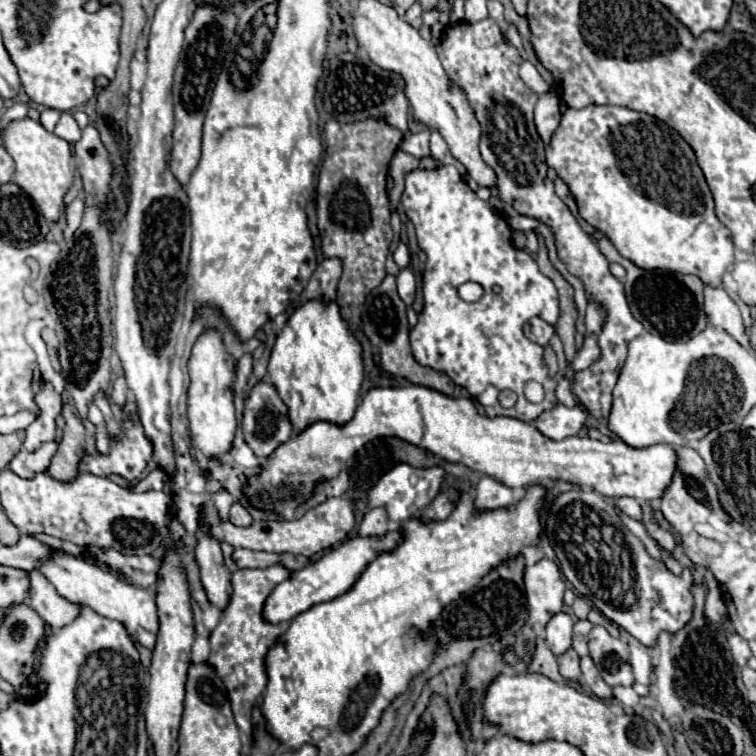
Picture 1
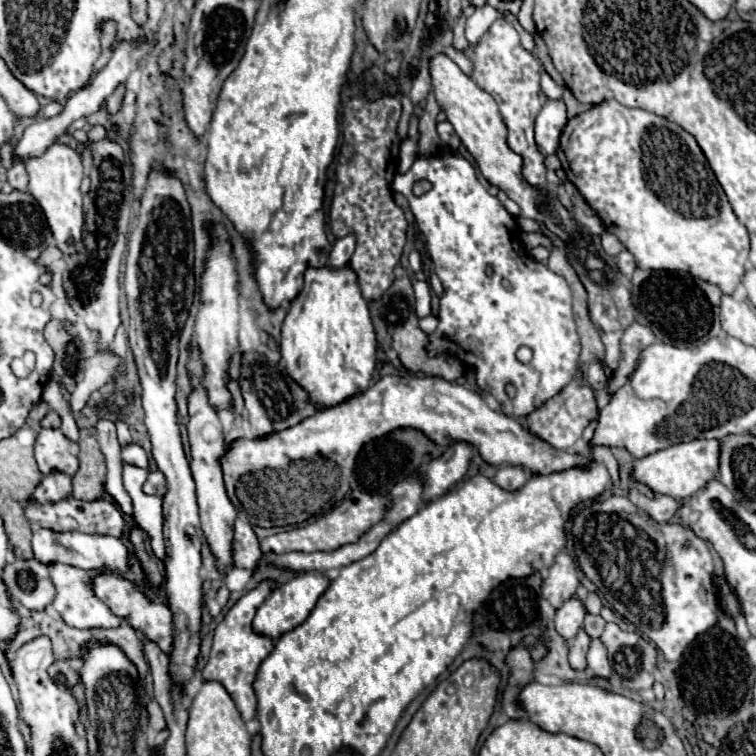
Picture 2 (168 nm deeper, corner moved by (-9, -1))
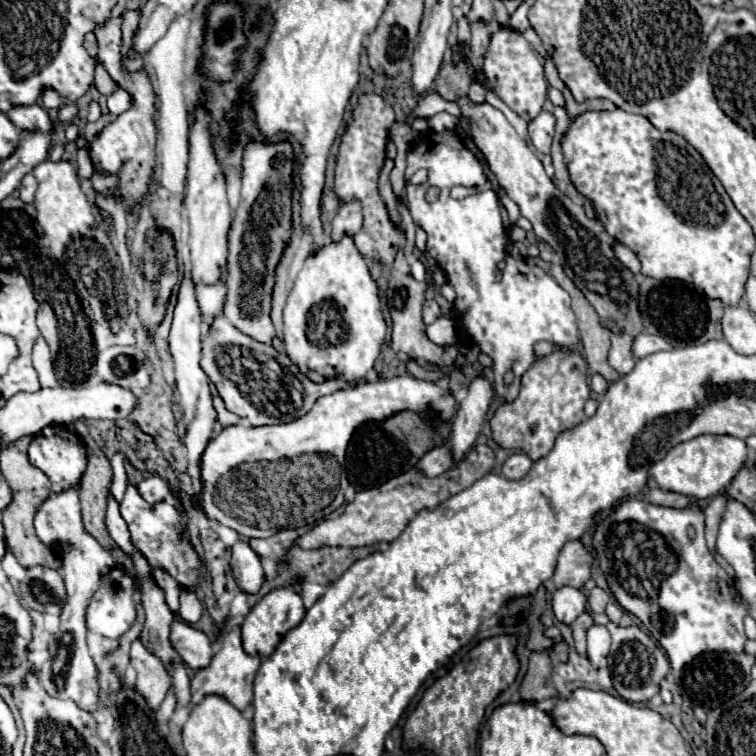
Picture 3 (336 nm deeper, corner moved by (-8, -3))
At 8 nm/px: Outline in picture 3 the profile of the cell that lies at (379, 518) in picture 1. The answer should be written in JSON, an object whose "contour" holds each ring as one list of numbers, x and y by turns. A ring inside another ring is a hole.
{"contour":[[435,447,419,459,415,469,425,477,437,477,437,475,445,473,447,469,451,469,451,465,453,465,453,459,451,459,449,451,445,447]]}

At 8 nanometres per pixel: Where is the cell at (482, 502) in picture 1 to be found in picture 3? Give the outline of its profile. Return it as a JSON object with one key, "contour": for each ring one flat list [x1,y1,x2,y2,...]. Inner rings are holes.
{"contour":[[517,453,517,455,511,455,505,463,503,463,503,469,501,469,501,475,505,479,511,479,511,481,517,481,517,479,523,479,527,475,527,471,531,469,533,461,523,455,523,453]]}

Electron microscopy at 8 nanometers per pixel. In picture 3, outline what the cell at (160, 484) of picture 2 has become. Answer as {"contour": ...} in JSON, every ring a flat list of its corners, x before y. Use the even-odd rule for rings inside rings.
{"contour":[[151,475,147,479,143,479,139,485,137,485,141,497,149,503,157,503,157,501,165,501,169,499,171,501,171,491,169,491,169,485,159,477,159,475]]}

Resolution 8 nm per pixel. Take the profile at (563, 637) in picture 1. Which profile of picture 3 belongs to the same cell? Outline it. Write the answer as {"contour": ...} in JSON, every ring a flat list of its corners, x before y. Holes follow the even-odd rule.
{"contour":[[561,587,553,593,553,613,557,621,571,625,583,611,585,611,587,597,583,591,573,587]]}

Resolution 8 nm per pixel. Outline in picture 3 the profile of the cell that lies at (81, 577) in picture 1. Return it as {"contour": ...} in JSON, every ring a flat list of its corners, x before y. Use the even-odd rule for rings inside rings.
{"contour":[[173,621,171,623,171,645,177,649,181,659,191,667,191,669,203,669,209,665,213,651,211,651,211,641,207,635,195,627,191,627,185,621]]}

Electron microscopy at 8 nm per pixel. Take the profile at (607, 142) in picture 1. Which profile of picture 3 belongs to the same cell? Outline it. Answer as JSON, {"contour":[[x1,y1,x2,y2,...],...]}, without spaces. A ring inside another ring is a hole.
{"contour":[[615,109,615,111,587,111,583,115,579,115,571,127,567,129,565,137,561,139,561,147,563,147,563,155,565,155,565,163,567,163,567,169,569,169,569,175,571,175,571,183,577,187,577,191,587,197,593,207,595,207,595,215,597,219,603,223,605,231,617,239,619,243,627,245,641,261,641,273,647,275,647,277,653,277,653,279,679,279,679,281,689,281,689,283,695,283,697,287,701,287,707,297,713,297,713,299,721,299,725,305,737,305,741,295,743,295,743,287,745,287,745,281,749,277,749,259,751,259,751,253,755,249,755,237,753,237,753,231,751,231,751,225,743,219,743,215,735,209,735,205,731,203,729,195,725,193,723,185,719,183,719,179,709,171,709,167,705,165,703,157,695,151,693,145,689,145,681,135,673,133,673,131,659,131,657,127,653,127,653,123,643,117,643,115,633,115,633,113,627,113,623,109]]}

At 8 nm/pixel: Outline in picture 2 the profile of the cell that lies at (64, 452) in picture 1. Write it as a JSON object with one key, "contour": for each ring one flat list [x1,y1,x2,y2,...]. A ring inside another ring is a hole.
{"contour":[[80,429,80,469,72,477,72,497,82,501,96,501,104,497,106,461,96,437,88,429]]}

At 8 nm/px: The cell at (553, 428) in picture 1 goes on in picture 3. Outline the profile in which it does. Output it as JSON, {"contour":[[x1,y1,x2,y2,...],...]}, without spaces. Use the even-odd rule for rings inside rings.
{"contour":[[537,343,535,345,535,355,541,359,537,361,521,379,521,391,519,397,513,403,505,403,495,411,495,417,491,419,491,431,493,439,501,447,513,447,513,449,523,449,533,461,545,457,557,439,559,433,571,431,575,425,583,421,583,407,591,395,591,389,587,385,587,363,585,359,577,353,565,353,563,349,551,345,551,343]]}

